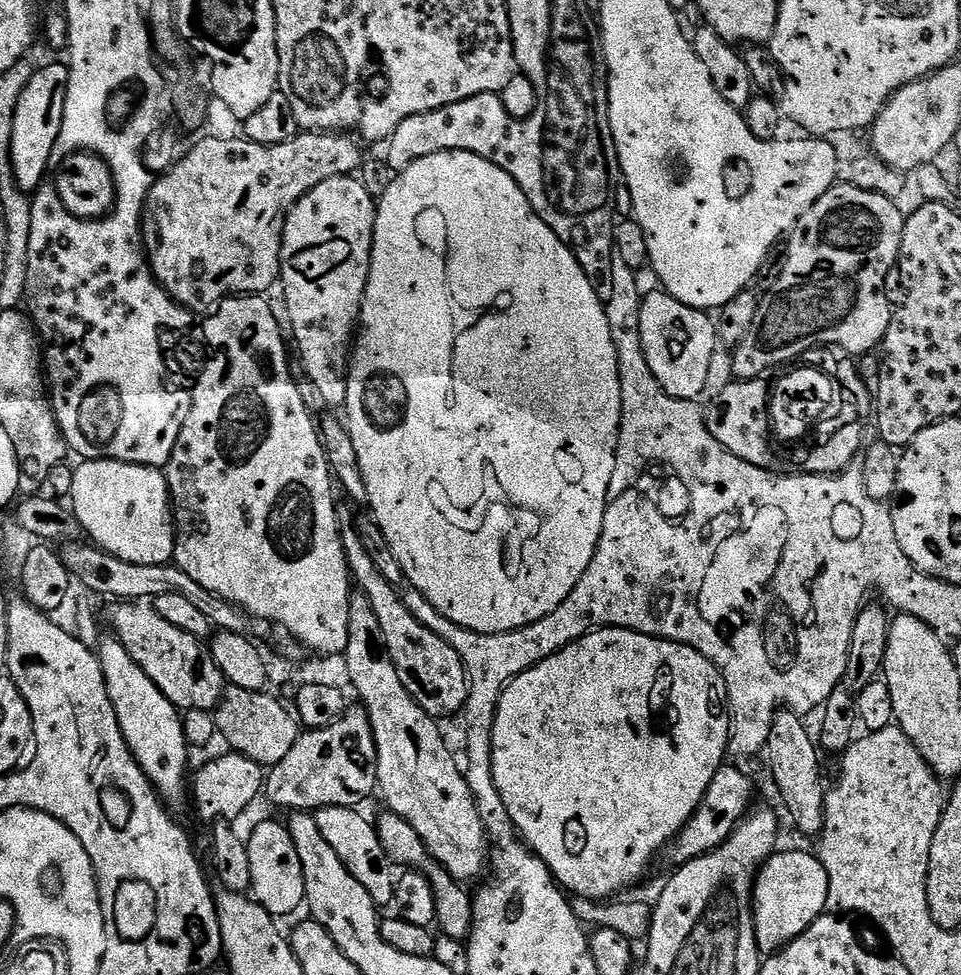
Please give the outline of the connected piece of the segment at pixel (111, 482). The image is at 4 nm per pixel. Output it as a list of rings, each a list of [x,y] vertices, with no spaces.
[[[84,460],[72,476],[70,511],[83,528],[83,535],[95,547],[122,562],[138,566],[171,565],[176,554],[176,522],[172,497],[168,495],[167,475],[159,468],[127,464],[117,460]]]

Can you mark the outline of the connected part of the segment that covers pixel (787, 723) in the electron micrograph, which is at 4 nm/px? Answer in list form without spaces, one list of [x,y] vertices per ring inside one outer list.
[[[791,710],[777,712],[772,719],[766,757],[768,756],[768,768],[772,771],[772,780],[780,791],[780,800],[784,803],[789,818],[796,823],[798,831],[816,838],[824,830],[826,787],[820,781],[820,760],[816,757],[817,741],[800,720],[803,719]]]

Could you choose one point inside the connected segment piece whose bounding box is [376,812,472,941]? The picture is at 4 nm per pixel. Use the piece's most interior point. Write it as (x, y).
(453, 909)

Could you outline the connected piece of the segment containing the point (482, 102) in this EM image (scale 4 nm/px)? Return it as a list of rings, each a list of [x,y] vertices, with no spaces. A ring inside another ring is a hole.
[[[487,92],[486,94],[475,95],[474,98],[464,99],[462,102],[452,103],[450,106],[439,108],[422,115],[414,115],[397,126],[390,135],[384,154],[384,161],[394,172],[405,169],[414,160],[422,157],[429,157],[430,154],[445,151],[468,152],[478,154],[494,162],[506,174],[514,172],[514,166],[510,164],[508,148],[512,148],[508,142],[508,132],[512,136],[510,120],[503,116],[505,107],[497,93]],[[506,138],[506,140],[504,140]]]

